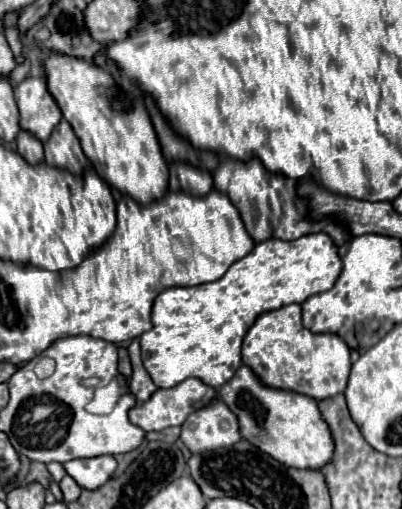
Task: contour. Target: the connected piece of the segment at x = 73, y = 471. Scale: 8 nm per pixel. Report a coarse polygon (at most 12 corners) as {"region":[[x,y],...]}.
{"region":[[112,455],[72,459],[64,469],[80,487],[98,489],[112,477]]}

